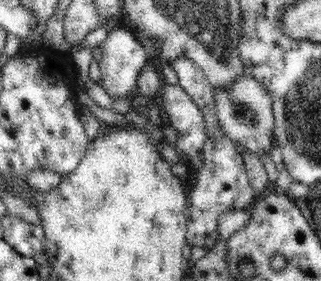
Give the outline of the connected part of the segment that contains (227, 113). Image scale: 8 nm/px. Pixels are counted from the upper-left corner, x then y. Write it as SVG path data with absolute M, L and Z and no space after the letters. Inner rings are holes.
M244 73L243 76L237 78L235 83L232 83L231 87L213 90L221 129L233 141L235 148L237 148L237 143L245 146L260 160L263 158L263 153L271 156L271 148L275 145L273 101L271 101L271 95L263 89L259 80L255 80L253 76Z

